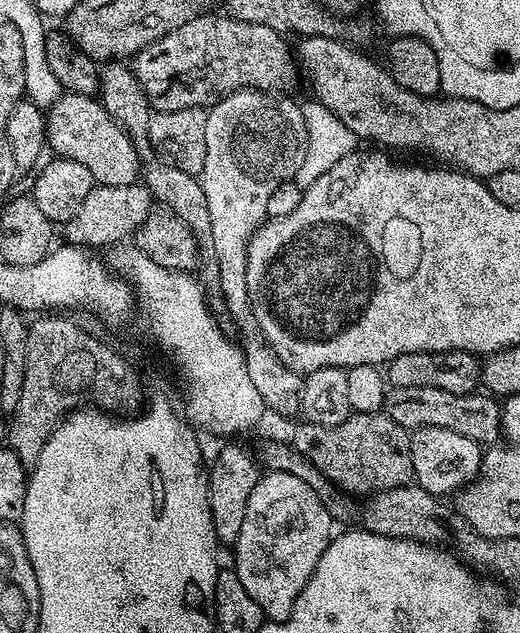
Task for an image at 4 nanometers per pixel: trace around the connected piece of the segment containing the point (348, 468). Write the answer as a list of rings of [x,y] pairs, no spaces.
[[[385,412],[376,414],[351,413],[335,426],[318,426],[303,421],[294,430],[292,445],[343,495],[379,494],[392,488],[407,485],[413,479],[411,431],[406,430]]]

